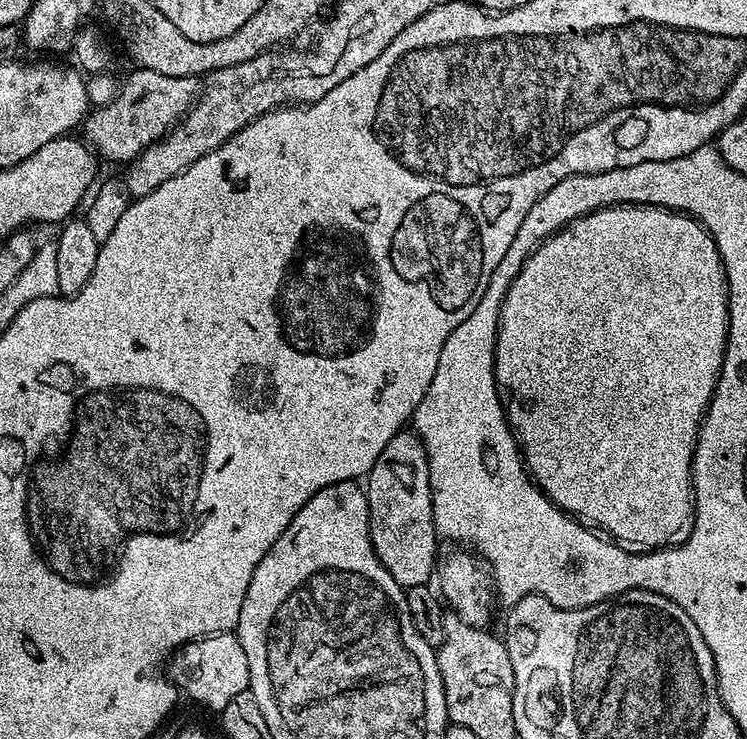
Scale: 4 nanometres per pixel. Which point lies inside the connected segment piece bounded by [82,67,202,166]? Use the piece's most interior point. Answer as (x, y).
(148, 105)

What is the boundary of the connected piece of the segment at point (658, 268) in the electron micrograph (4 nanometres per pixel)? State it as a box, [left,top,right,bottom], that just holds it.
[496,206,728,550]

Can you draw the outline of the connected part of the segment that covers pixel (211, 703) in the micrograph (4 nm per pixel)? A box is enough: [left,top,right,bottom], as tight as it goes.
[179,631,249,710]

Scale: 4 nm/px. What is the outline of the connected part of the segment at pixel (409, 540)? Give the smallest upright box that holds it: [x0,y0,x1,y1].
[366,430,438,590]

